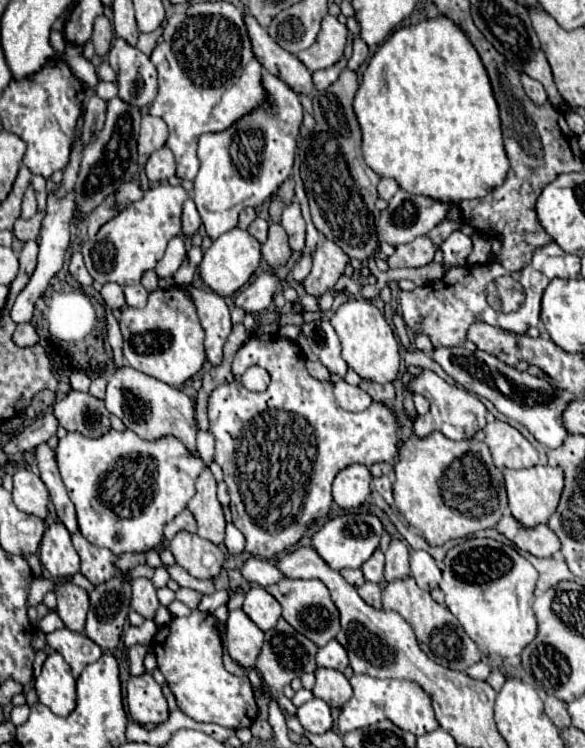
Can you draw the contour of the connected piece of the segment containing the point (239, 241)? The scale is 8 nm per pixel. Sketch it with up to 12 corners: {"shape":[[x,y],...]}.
{"shape":[[234,227],[202,257],[204,285],[230,297],[260,265],[260,243]]}

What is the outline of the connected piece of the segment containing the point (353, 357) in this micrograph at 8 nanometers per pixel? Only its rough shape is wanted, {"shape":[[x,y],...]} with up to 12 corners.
{"shape":[[348,299],[330,323],[362,379],[400,375],[400,345],[366,299]]}

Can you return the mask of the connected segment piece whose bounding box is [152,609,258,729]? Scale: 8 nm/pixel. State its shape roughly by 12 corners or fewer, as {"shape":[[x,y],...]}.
{"shape":[[192,609],[154,635],[178,709],[250,727],[248,677],[228,673],[214,615]]}

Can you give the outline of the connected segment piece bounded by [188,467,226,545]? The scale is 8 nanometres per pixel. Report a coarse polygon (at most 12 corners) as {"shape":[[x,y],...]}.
{"shape":[[206,467],[188,509],[198,535],[224,543],[224,513],[216,479]]}

